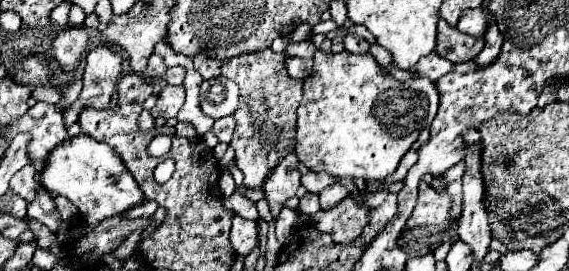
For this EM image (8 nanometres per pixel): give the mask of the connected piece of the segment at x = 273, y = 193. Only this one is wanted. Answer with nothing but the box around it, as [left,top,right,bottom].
[264,153,300,219]

